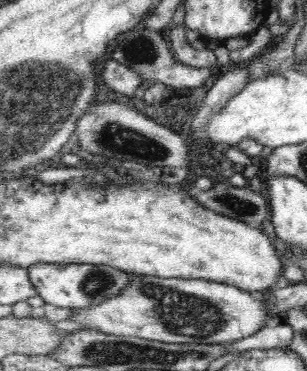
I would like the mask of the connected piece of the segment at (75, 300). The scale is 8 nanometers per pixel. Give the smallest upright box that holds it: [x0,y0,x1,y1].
[28,263,136,308]

